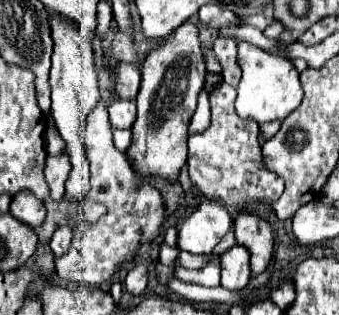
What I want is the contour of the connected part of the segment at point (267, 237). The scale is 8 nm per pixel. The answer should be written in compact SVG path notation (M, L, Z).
M241 213L235 219L235 239L247 245L250 252L250 268L253 275L266 271L272 259L274 236L269 223L255 213Z

